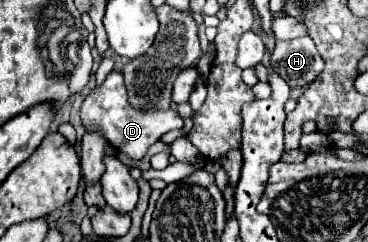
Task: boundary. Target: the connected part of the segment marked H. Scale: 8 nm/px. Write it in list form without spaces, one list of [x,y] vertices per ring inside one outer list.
[[[310,37],[292,41],[276,41],[272,53],[272,67],[292,87],[306,89],[324,69],[324,61]]]

